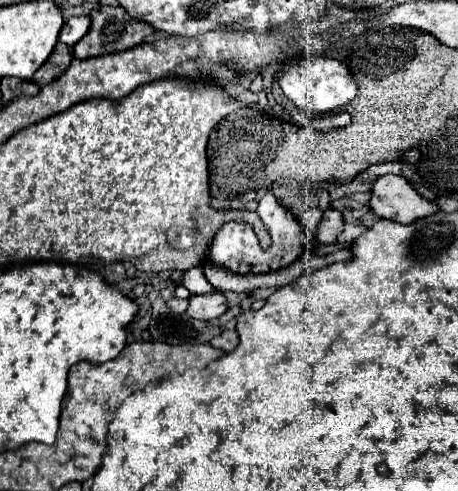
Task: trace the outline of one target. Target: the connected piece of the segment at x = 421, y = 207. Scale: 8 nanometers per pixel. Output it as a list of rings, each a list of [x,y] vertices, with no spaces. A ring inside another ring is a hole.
[[[382,175],[374,181],[370,209],[374,211],[374,215],[392,219],[402,225],[410,225],[438,211],[434,203],[420,197],[400,175]]]

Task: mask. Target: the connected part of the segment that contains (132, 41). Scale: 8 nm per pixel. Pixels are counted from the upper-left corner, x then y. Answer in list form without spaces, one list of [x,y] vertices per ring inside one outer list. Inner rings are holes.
[[[102,5],[100,9],[90,11],[88,17],[90,17],[90,31],[74,45],[74,55],[78,59],[88,59],[88,57],[98,57],[98,55],[106,55],[106,53],[118,53],[118,51],[132,49],[156,31],[154,27],[150,27],[150,23],[130,17],[130,13],[126,9],[122,9],[120,5],[116,5],[116,7]]]

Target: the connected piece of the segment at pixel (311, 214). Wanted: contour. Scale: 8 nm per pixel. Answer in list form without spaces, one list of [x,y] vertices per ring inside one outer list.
[[[308,207],[308,209],[304,209],[300,215],[298,215],[298,219],[304,223],[304,229],[306,229],[306,233],[314,239],[314,235],[316,235],[316,227],[318,227],[318,223],[320,223],[320,217],[322,217],[322,211],[318,209],[318,207]]]

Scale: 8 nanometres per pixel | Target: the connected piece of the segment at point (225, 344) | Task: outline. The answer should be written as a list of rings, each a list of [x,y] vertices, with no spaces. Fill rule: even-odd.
[[[228,329],[228,331],[224,331],[220,337],[214,337],[214,339],[210,341],[210,345],[212,345],[212,347],[220,347],[220,351],[228,353],[228,351],[232,351],[232,349],[238,345],[238,335],[236,335],[234,329]]]

